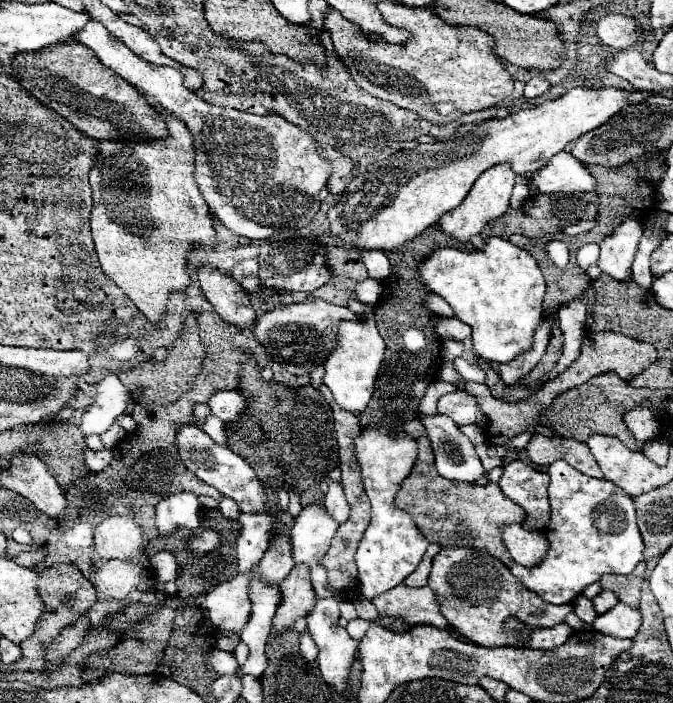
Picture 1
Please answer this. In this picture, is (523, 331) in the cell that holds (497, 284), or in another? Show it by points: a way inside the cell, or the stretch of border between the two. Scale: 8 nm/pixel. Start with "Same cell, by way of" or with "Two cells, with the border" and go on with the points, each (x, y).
Same cell, by way of (510, 306)

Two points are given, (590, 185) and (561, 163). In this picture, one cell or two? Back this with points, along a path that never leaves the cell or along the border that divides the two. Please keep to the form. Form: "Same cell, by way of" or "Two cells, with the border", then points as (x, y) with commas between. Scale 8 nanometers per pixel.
Same cell, by way of (576, 176)

